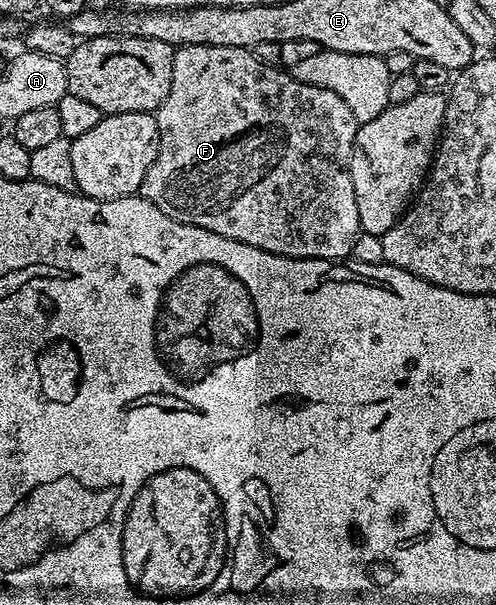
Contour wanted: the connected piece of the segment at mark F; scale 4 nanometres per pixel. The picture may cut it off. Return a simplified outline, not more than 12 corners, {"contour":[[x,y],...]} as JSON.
{"contour":[[181,44],[141,195],[298,260],[361,237],[360,128],[250,48]]}

